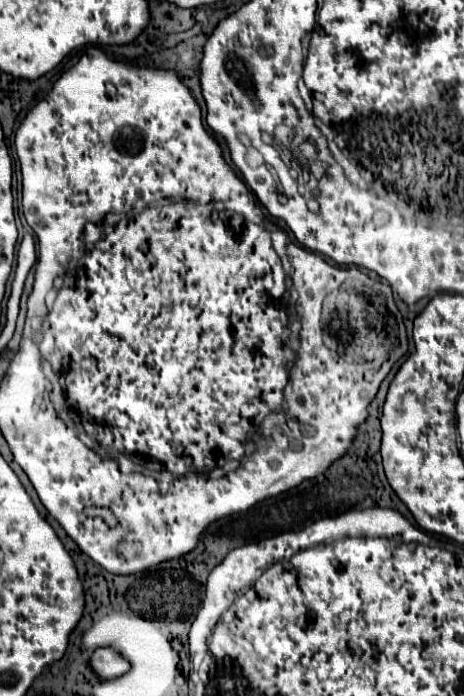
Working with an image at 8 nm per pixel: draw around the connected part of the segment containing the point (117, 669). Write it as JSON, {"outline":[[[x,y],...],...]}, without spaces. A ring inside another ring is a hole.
{"outline":[[[113,648],[97,650],[89,664],[99,678],[117,678],[129,670],[129,664],[125,664],[125,660],[121,660]]]}

